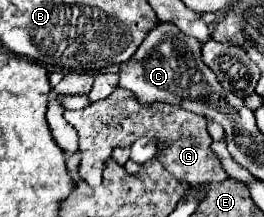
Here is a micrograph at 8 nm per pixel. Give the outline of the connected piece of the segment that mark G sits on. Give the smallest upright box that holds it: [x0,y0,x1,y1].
[64,86,228,188]

